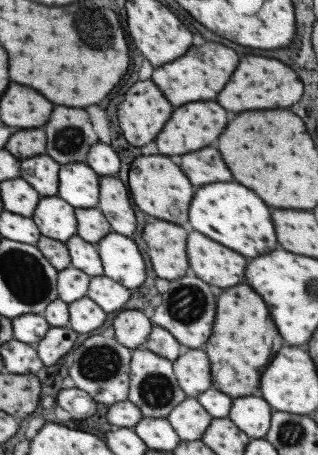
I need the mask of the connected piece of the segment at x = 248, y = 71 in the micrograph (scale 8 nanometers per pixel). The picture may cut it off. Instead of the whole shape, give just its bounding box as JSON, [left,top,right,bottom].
[216,57,302,113]

